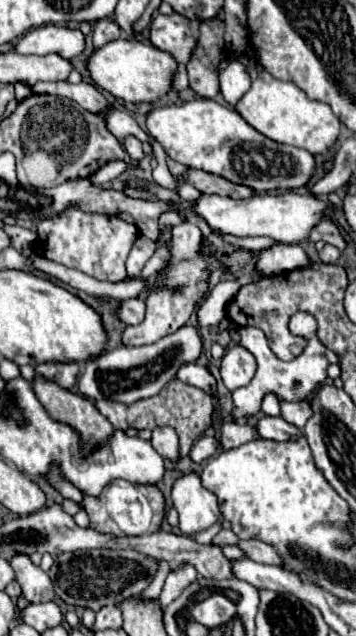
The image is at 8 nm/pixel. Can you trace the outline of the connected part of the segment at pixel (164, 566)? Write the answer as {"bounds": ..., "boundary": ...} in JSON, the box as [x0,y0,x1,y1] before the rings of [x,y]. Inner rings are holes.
{"bounds":[140,562,170,600],"boundary":[[[160,562],[160,568],[158,568],[160,572],[156,572],[156,576],[154,576],[154,580],[152,580],[152,584],[142,592],[142,596],[140,596],[140,600],[156,600],[158,596],[160,596],[160,592],[162,592],[162,586],[164,586],[164,580],[166,580],[166,576],[168,576],[168,572],[170,572],[170,566],[168,566],[168,562]]]}

